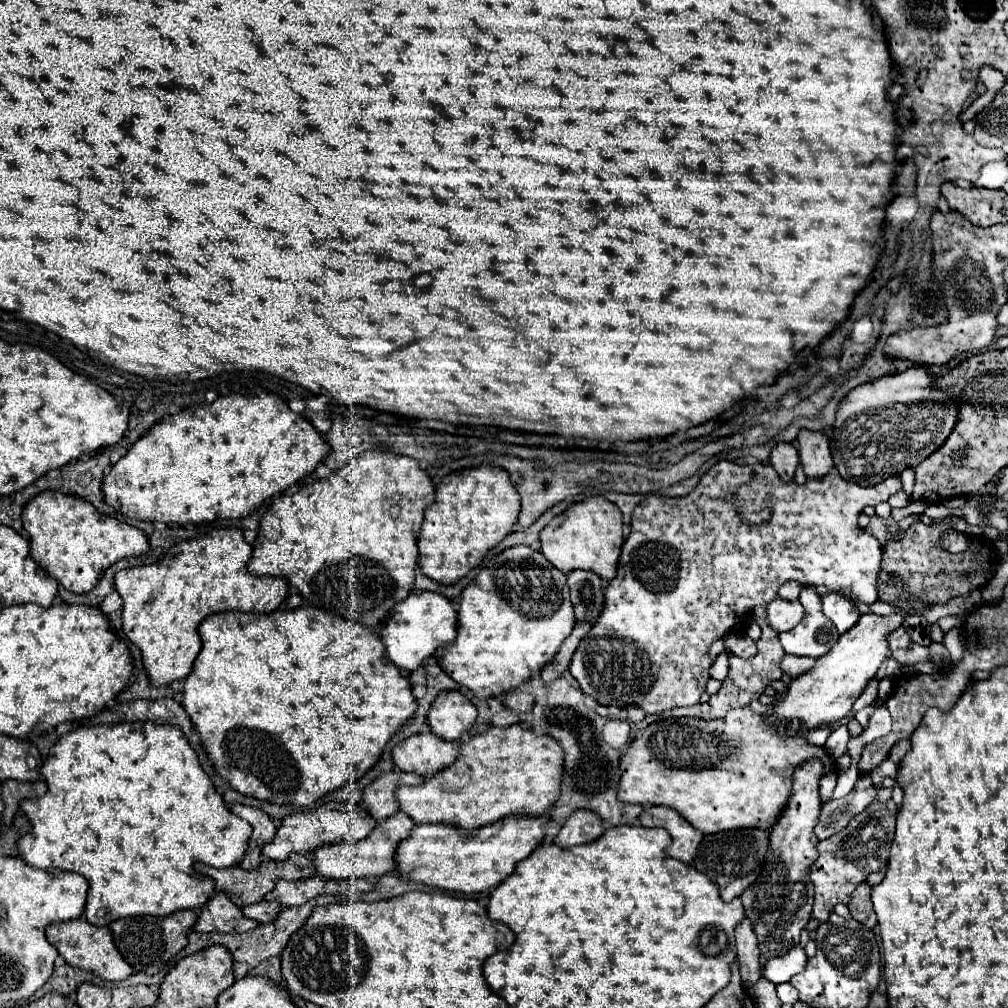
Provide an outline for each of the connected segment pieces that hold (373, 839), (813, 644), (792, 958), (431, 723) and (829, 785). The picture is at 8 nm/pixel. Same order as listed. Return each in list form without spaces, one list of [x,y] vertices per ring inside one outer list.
[[[401,810],[395,812],[393,816],[389,816],[387,820],[379,822],[373,832],[359,840],[359,842],[333,842],[333,844],[323,844],[317,850],[309,852],[311,862],[317,870],[317,874],[321,878],[333,878],[333,880],[343,880],[343,878],[367,878],[367,876],[379,876],[385,872],[393,872],[393,854],[395,854],[395,846],[399,840],[409,838],[413,828],[411,818],[407,818],[407,814],[403,814]]]
[[[803,588],[799,602],[805,608],[805,616],[803,620],[789,632],[779,632],[779,642],[783,646],[783,650],[787,654],[795,654],[795,656],[807,656],[807,658],[819,658],[823,654],[827,654],[827,650],[831,650],[831,646],[835,644],[835,626],[831,620],[825,618],[825,614],[821,612],[821,598],[811,590],[811,588]]]
[[[795,946],[785,956],[771,958],[763,968],[763,976],[767,976],[775,984],[789,982],[795,974],[799,974],[803,970],[805,962],[807,962],[807,956],[805,956],[803,948]]]
[[[447,690],[439,692],[433,700],[427,714],[427,726],[443,740],[457,740],[471,728],[475,718],[477,708],[471,704],[471,700],[459,690]]]
[[[827,772],[825,776],[821,776],[819,782],[819,795],[821,802],[827,802],[827,798],[831,798],[833,790],[835,790],[835,784],[837,784],[837,772]]]

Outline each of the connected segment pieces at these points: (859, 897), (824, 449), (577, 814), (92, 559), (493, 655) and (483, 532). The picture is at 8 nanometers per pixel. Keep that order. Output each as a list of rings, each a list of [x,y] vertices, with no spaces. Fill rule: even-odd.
[[[867,884],[859,886],[859,890],[855,890],[855,894],[851,896],[851,902],[849,902],[849,910],[851,910],[853,918],[857,922],[861,922],[865,928],[873,930],[877,926],[877,916],[871,906],[871,888]]]
[[[801,430],[797,436],[797,450],[807,476],[819,478],[831,470],[833,460],[825,432]]]
[[[575,810],[559,830],[555,844],[563,848],[571,846],[581,846],[597,840],[603,834],[603,822],[595,812],[589,810]]]
[[[45,490],[33,496],[23,508],[21,520],[31,536],[31,556],[35,562],[73,594],[91,592],[103,572],[117,560],[149,550],[149,540],[143,530],[99,514],[87,500],[59,490]]]
[[[511,546],[491,558],[477,574],[477,578],[461,592],[457,638],[441,650],[439,666],[459,684],[471,690],[477,698],[493,698],[517,688],[537,674],[559,652],[561,642],[575,626],[573,604],[569,600],[569,586],[565,574],[551,566],[539,550],[529,546]]]
[[[463,468],[447,474],[437,486],[437,500],[425,510],[425,520],[419,534],[419,566],[421,572],[441,584],[455,584],[471,568],[479,566],[485,554],[497,546],[515,526],[519,516],[519,494],[511,486],[509,474],[503,468]]]

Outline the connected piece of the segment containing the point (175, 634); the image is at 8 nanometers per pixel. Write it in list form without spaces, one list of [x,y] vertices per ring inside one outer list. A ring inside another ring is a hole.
[[[231,526],[231,528],[215,528],[215,530],[211,530],[209,534],[205,534],[205,536],[201,536],[201,538],[183,540],[183,542],[175,544],[175,546],[169,550],[169,554],[167,554],[163,560],[155,562],[155,564],[131,566],[131,568],[123,568],[123,570],[119,570],[119,572],[115,574],[115,588],[117,588],[117,592],[119,592],[121,598],[123,598],[123,630],[125,630],[125,634],[129,636],[129,640],[135,642],[135,644],[141,648],[145,670],[147,670],[149,678],[157,682],[155,686],[163,686],[163,684],[171,684],[173,680],[183,680],[183,678],[187,678],[187,674],[191,672],[191,666],[193,666],[197,654],[201,652],[201,636],[199,636],[197,628],[199,628],[201,620],[207,618],[209,614],[225,612],[225,610],[239,610],[239,612],[251,612],[251,614],[267,614],[267,612],[277,610],[277,608],[285,602],[287,592],[289,592],[289,582],[285,582],[283,578],[277,578],[277,576],[255,576],[255,574],[251,574],[249,568],[247,568],[247,562],[249,562],[249,560],[251,560],[251,544],[245,542],[241,528]]]

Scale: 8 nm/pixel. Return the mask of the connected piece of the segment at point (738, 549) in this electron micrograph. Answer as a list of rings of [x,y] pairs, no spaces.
[[[719,460],[717,464],[711,466],[711,470],[699,480],[699,484],[693,488],[693,492],[689,492],[687,496],[671,498],[671,496],[649,494],[633,512],[631,534],[623,544],[621,560],[617,564],[617,574],[605,590],[605,604],[603,604],[599,622],[593,626],[593,630],[597,626],[601,628],[601,622],[603,622],[603,630],[609,632],[609,638],[589,638],[589,636],[585,636],[579,642],[577,652],[575,652],[575,656],[571,658],[571,664],[569,664],[569,672],[579,682],[579,688],[583,690],[583,694],[593,696],[603,706],[619,706],[619,708],[637,706],[637,708],[643,708],[647,714],[659,714],[659,712],[671,710],[675,706],[699,704],[699,698],[705,692],[705,684],[709,680],[711,660],[707,656],[707,650],[709,650],[711,642],[729,634],[729,630],[733,630],[739,624],[739,618],[743,618],[745,612],[751,612],[751,606],[767,606],[777,596],[777,590],[785,580],[797,580],[801,584],[821,584],[821,586],[829,588],[831,592],[851,590],[863,604],[873,604],[877,600],[875,580],[877,580],[879,562],[881,562],[881,544],[875,536],[871,536],[863,528],[859,528],[857,514],[863,512],[865,506],[877,506],[879,502],[885,502],[891,494],[901,490],[901,482],[899,482],[897,476],[891,476],[891,478],[887,478],[887,480],[875,484],[875,486],[861,488],[859,484],[841,478],[835,468],[819,480],[831,480],[831,486],[827,486],[825,490],[813,490],[813,488],[809,488],[809,484],[801,486],[795,480],[783,482],[779,478],[779,474],[775,472],[775,468],[771,468],[769,464],[751,464],[751,466],[743,464],[741,466],[741,464],[731,462],[731,460]]]

